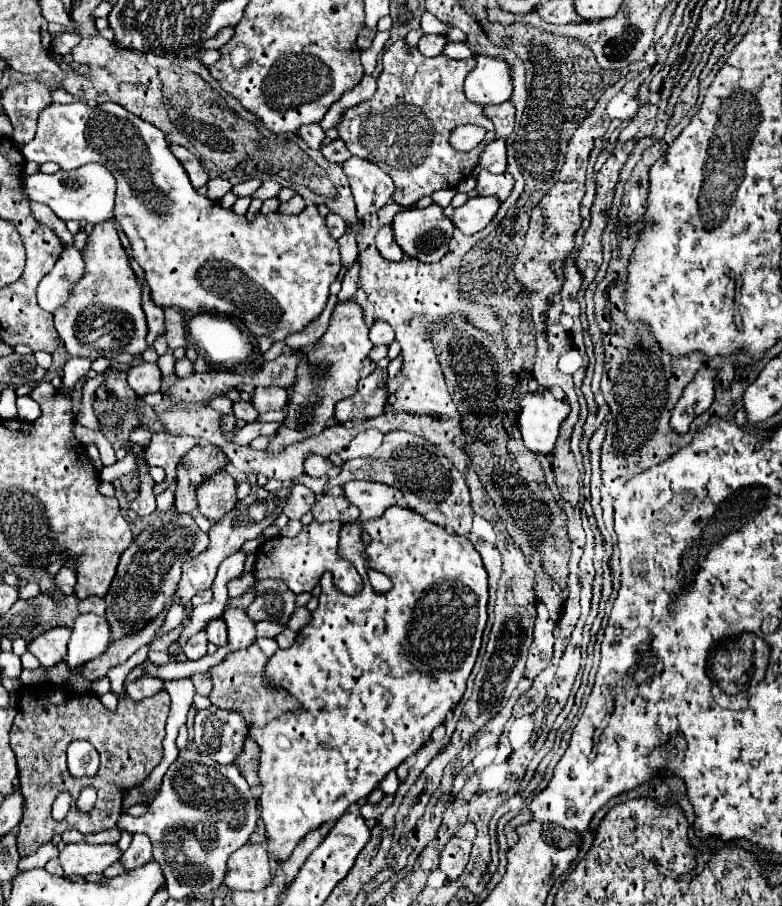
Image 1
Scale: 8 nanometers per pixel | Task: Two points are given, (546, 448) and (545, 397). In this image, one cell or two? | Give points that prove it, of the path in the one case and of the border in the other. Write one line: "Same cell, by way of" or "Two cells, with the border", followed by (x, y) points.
Same cell, by way of (538, 421)

